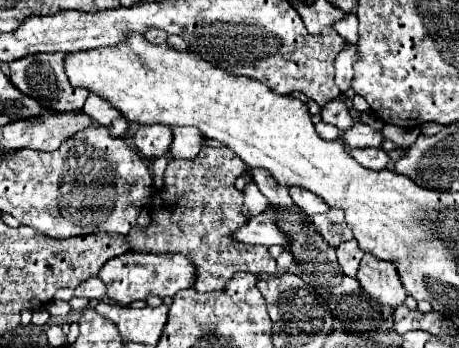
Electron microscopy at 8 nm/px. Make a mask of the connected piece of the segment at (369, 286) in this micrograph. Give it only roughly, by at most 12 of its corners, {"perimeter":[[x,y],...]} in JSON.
{"perimeter":[[371,253],[357,281],[379,305],[403,305],[407,291],[395,263]]}

